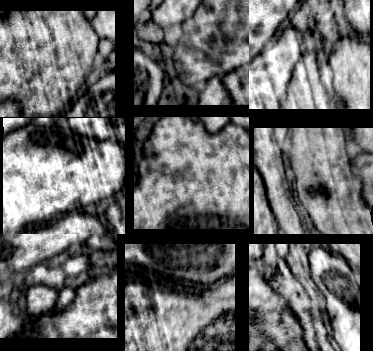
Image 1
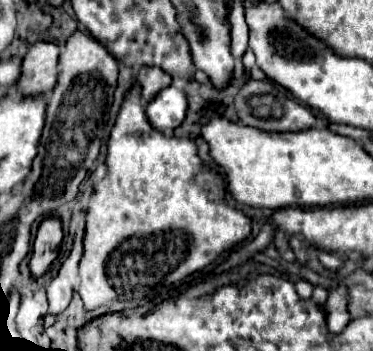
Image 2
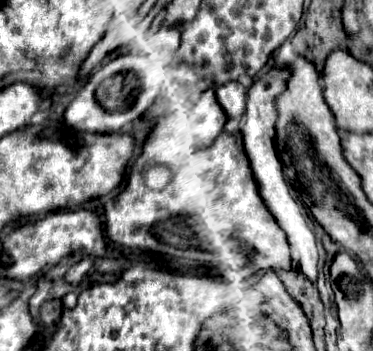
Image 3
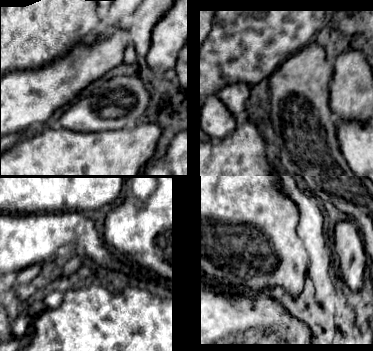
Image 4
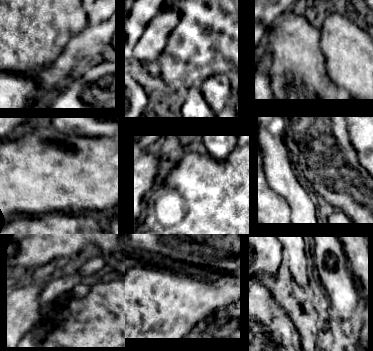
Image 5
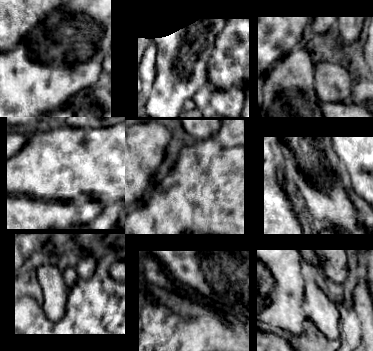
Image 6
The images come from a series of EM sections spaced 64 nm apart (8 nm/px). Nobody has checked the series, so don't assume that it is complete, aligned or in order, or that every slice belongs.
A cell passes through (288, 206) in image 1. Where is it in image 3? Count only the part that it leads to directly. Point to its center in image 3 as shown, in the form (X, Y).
(261, 106)

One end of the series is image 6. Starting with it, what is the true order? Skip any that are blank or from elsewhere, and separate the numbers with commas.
6, 2, 4, 5, 3, 1

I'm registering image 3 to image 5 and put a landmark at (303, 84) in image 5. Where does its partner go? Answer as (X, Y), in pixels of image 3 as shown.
(298, 107)

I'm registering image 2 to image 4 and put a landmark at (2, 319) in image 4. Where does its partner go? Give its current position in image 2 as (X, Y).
(353, 312)

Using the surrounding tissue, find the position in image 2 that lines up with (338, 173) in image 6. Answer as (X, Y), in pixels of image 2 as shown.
(45, 154)

